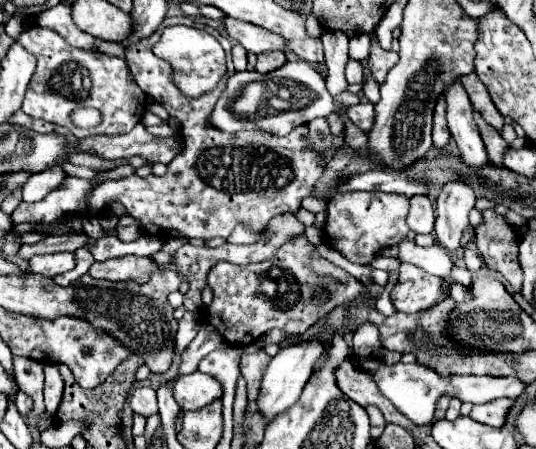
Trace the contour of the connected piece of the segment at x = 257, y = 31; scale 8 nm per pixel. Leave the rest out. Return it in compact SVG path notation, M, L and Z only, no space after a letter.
M224 17L224 27L226 27L230 39L234 39L246 51L256 53L256 55L262 51L286 47L284 41L280 41L280 37L276 37L274 33L268 33L266 29L260 29L258 25L248 25L248 23L236 21L232 17Z

